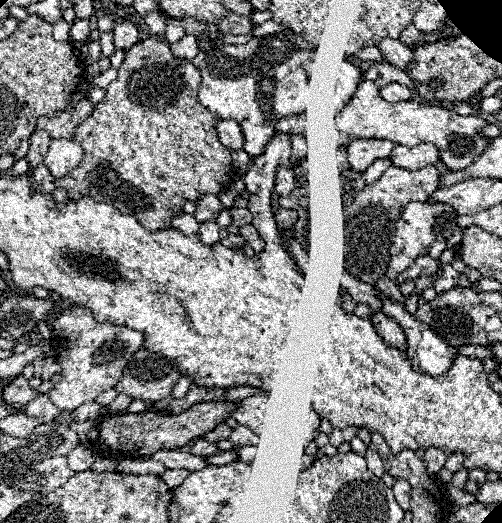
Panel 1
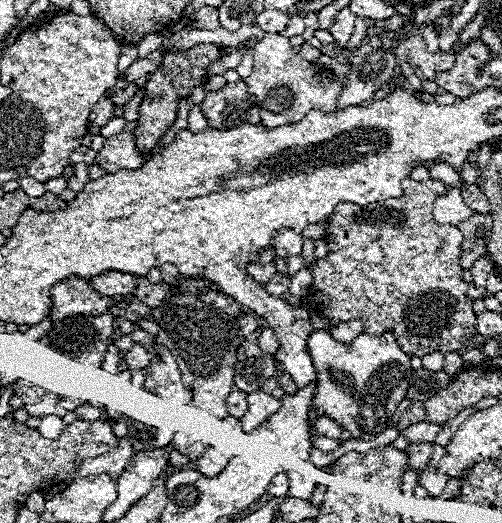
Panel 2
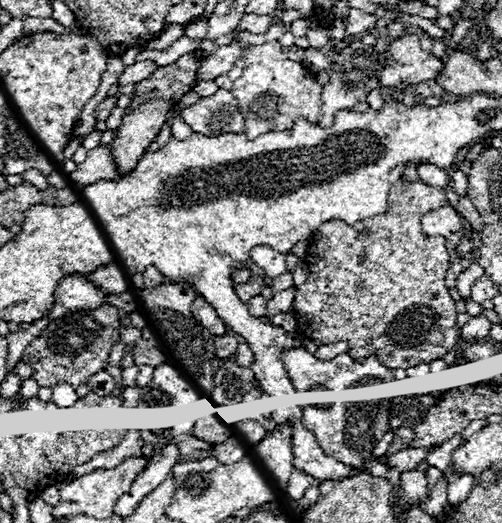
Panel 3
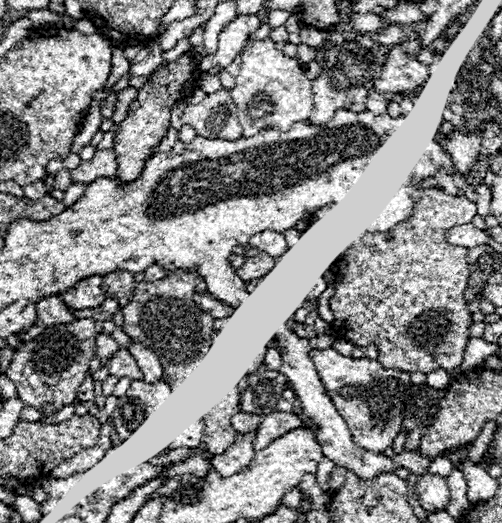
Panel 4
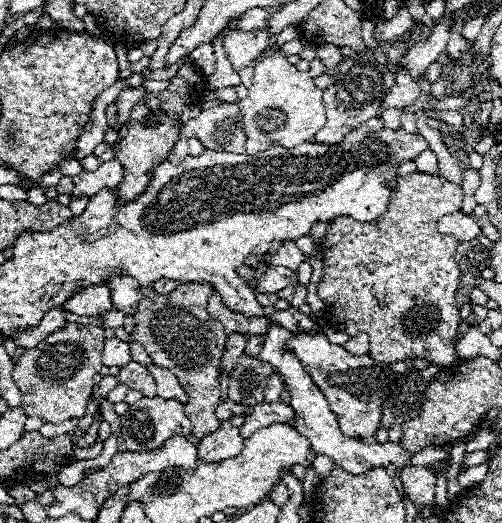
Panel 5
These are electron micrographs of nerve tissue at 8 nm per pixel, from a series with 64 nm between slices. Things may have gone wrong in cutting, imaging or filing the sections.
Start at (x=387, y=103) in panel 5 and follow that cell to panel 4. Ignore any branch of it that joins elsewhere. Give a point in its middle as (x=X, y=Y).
(x=402, y=74)

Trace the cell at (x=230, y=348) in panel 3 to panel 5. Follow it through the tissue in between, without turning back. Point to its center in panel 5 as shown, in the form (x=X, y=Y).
(x=235, y=348)

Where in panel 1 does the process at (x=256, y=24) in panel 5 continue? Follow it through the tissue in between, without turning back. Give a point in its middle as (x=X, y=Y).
(x=16, y=423)

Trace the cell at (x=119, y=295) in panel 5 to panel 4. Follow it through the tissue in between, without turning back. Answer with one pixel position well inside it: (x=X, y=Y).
(x=120, y=285)

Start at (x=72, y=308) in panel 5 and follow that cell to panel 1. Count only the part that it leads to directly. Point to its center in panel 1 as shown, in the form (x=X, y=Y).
(x=390, y=330)

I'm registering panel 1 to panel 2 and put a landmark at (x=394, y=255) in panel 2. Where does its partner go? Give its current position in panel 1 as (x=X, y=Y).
(x=138, y=152)

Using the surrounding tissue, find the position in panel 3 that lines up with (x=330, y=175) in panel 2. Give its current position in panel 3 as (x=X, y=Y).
(x=316, y=188)

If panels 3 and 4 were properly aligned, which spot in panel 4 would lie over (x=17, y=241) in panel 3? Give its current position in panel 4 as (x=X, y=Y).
(x=0, y=252)

